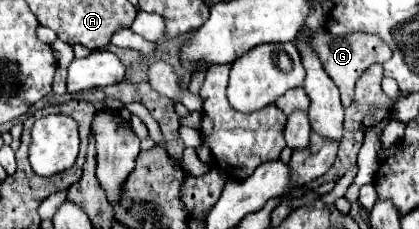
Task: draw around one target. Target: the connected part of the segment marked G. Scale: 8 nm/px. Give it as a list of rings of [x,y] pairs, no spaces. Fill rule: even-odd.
[[[316,32],[310,36],[312,38],[312,48],[314,52],[320,56],[322,68],[326,70],[326,74],[334,80],[334,84],[340,90],[342,96],[342,106],[350,106],[352,98],[354,98],[354,86],[356,80],[364,74],[364,70],[372,64],[382,64],[386,62],[392,52],[388,50],[388,46],[384,46],[384,42],[380,42],[380,38],[372,36],[372,34],[348,34],[348,36],[334,36],[330,32]]]

